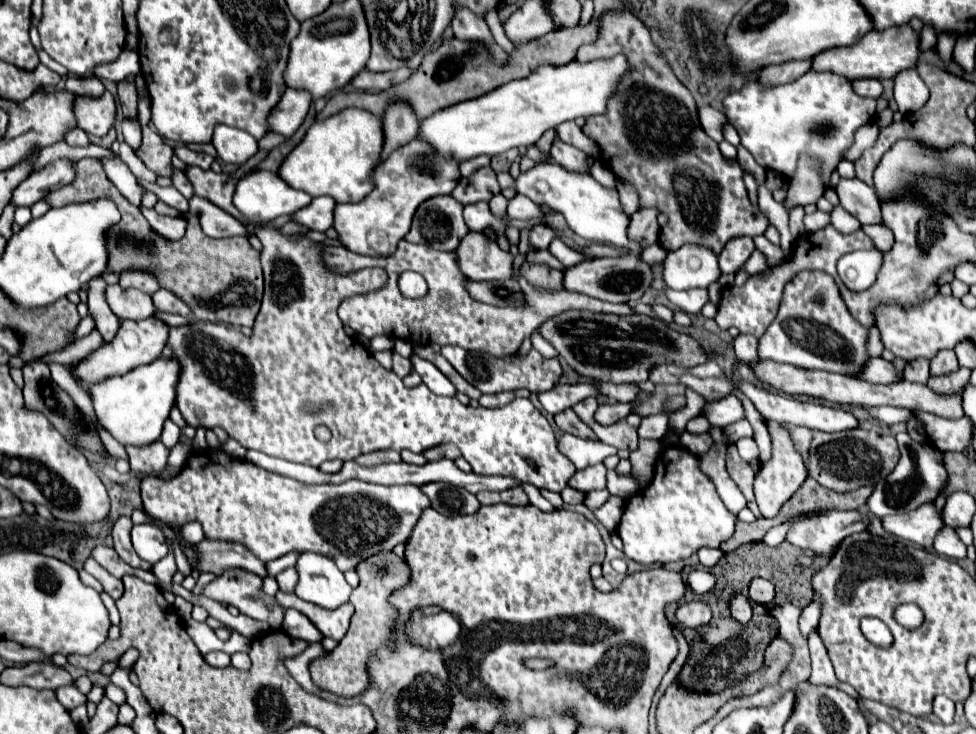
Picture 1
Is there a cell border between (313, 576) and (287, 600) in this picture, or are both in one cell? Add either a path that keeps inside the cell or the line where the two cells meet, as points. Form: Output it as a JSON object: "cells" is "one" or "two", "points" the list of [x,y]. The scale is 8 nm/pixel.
{"cells":"two","points":[[295,593],[298,598],[328,610],[339,608],[342,604],[349,601]]}

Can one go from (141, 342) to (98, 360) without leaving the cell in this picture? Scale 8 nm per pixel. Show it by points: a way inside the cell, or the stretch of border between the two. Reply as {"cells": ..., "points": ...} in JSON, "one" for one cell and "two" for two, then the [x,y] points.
{"cells":"one","points":[[139,348]]}

